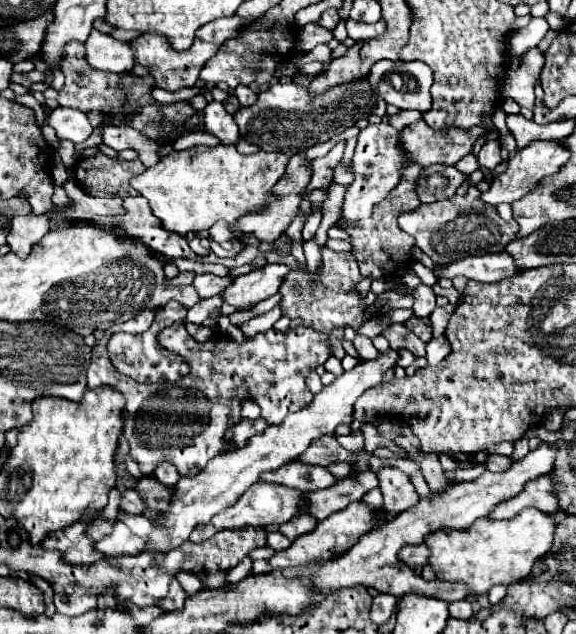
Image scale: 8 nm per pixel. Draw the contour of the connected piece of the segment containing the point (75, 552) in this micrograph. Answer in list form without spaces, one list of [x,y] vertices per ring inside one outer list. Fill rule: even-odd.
[[[76,522],[60,532],[46,536],[42,546],[46,550],[58,550],[68,564],[94,564],[102,560],[102,554],[94,550],[94,542],[86,536],[86,522]]]

